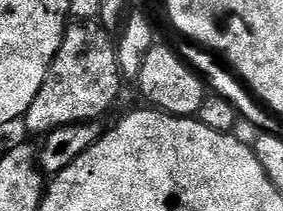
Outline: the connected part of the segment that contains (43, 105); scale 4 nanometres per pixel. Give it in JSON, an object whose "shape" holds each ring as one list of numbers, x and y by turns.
{"shape":[[80,20,69,25,64,31,64,39,58,48,58,52,52,61,52,67,48,69,46,80,34,96,34,104,24,113,22,126,25,126,32,134,43,136,62,128,66,124,78,124,79,122,95,122,103,119,103,114,116,102,116,97,120,94,120,84,122,77,120,73,119,58,116,55,117,43,113,35,105,30,96,20]]}

